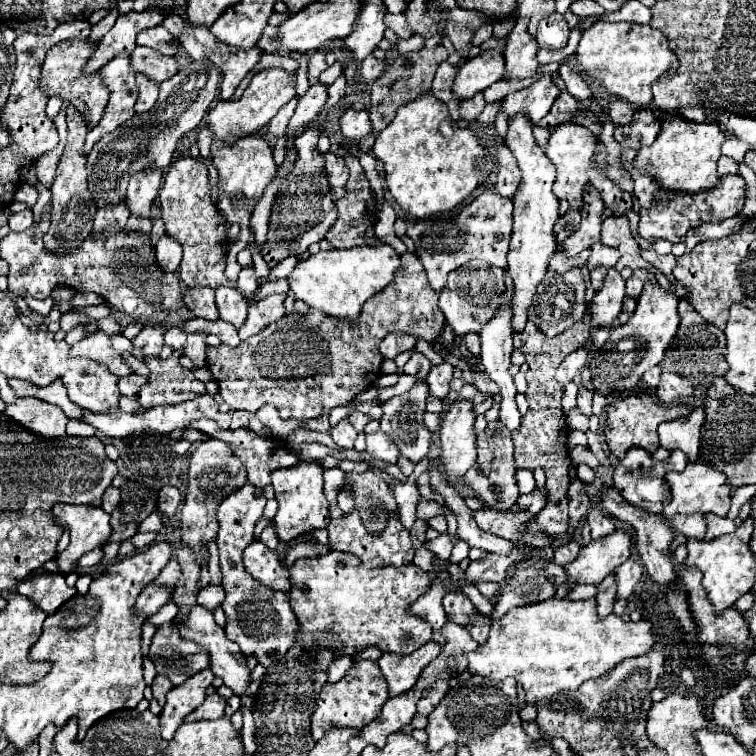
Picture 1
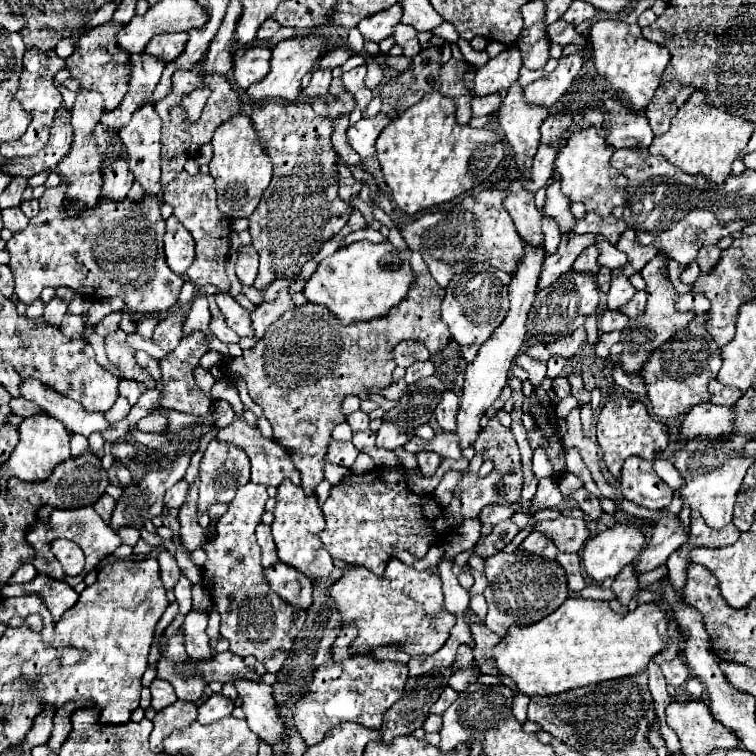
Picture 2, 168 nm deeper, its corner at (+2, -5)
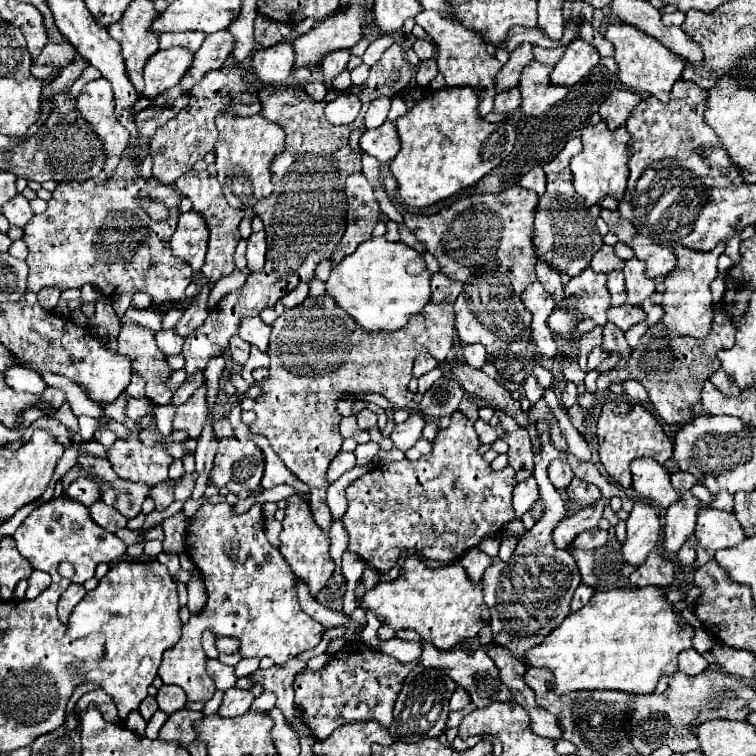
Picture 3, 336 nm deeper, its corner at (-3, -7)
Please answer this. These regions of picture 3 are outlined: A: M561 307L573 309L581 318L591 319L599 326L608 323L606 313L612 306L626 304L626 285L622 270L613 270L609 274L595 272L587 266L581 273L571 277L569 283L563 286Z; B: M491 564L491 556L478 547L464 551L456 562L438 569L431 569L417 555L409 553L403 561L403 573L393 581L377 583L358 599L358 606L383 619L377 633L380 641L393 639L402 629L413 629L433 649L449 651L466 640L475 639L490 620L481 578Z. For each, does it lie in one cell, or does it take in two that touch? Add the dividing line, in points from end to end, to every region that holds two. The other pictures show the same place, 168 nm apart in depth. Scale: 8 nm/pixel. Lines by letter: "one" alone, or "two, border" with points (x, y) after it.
A: two, border (607, 274), (605, 285), (609, 293), (611, 306)
B: two, border (455, 562), (464, 570), (466, 576), (473, 584), (480, 582)

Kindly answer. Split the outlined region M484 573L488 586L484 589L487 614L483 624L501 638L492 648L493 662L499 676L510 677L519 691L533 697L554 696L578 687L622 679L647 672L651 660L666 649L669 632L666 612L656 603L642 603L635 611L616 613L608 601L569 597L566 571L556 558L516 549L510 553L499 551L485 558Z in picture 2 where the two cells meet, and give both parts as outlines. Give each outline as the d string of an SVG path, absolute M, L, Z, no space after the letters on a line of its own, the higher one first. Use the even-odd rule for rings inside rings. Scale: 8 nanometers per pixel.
M522 548L510 553L499 551L485 558L484 573L488 586L483 593L487 602L483 624L500 638L508 636L511 627L527 627L538 623L556 611L569 597L566 571L556 562L556 558L545 558Z
M568 597L550 615L527 627L511 627L508 636L501 638L500 644L492 648L493 662L499 676L510 677L516 682L519 691L533 697L554 696L563 691L576 690L578 687L622 679L647 672L651 660L666 649L669 632L666 612L656 603L642 603L635 611L616 613L610 609L608 601Z

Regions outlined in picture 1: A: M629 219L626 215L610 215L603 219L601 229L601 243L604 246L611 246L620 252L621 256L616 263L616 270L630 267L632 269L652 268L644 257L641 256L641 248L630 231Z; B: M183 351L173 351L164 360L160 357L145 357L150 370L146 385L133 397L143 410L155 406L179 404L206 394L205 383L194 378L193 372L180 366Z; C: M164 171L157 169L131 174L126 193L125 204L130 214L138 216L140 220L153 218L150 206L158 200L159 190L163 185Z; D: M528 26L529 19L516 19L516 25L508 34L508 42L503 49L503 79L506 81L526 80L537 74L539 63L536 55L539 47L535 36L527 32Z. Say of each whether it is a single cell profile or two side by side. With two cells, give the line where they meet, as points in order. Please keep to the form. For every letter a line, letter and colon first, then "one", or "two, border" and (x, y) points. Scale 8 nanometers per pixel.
A: one
B: one
C: one
D: one

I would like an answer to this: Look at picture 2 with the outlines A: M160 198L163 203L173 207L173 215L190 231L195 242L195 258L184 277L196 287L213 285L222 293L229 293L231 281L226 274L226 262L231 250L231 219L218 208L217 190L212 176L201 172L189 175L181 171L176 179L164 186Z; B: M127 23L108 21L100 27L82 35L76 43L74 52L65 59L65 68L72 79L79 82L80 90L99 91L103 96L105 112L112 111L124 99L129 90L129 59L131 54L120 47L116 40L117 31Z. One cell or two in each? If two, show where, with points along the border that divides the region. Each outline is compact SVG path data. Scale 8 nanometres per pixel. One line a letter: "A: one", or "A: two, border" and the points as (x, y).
A: one
B: one

